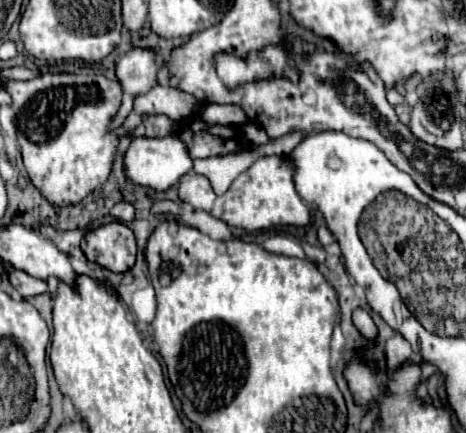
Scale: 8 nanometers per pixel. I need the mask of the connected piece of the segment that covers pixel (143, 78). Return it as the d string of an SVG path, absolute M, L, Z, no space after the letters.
M132 48L116 62L116 76L122 84L122 104L112 118L110 130L122 126L134 108L134 100L148 94L156 84L160 70L158 54L154 48Z

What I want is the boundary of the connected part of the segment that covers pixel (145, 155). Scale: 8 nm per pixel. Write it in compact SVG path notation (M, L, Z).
M170 134L166 138L134 138L128 150L124 152L122 162L124 162L124 172L130 182L152 188L156 192L168 190L192 168L192 158L188 156L184 142L176 134Z

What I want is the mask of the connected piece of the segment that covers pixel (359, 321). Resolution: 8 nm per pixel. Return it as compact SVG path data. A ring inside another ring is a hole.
M356 308L352 318L354 318L354 326L356 326L366 338L374 338L374 336L376 336L376 326L374 326L374 322L372 322L372 318L370 318L370 314L368 314L366 310Z

